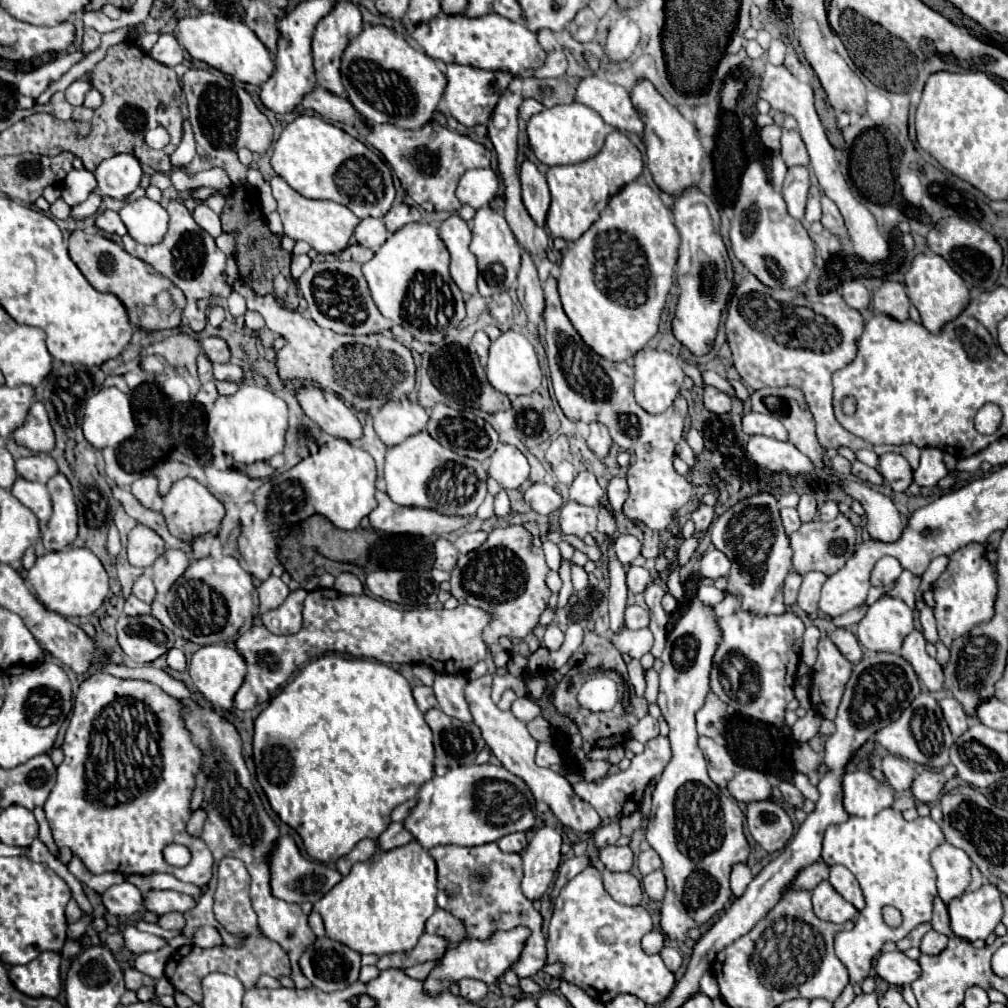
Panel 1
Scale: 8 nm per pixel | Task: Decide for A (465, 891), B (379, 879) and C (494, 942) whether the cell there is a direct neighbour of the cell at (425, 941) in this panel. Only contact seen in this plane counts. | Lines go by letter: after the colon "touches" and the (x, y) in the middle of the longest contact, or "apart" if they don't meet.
A: apart
B: touches (404, 951)
C: touches (442, 954)

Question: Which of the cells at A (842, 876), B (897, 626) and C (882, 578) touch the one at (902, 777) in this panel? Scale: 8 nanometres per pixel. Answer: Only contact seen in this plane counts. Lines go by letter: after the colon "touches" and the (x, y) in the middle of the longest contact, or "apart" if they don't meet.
A: apart
B: apart
C: apart

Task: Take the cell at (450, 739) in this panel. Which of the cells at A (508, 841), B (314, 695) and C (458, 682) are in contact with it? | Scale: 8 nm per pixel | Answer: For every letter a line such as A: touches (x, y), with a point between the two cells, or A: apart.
A: apart
B: touches (432, 737)
C: touches (453, 717)

